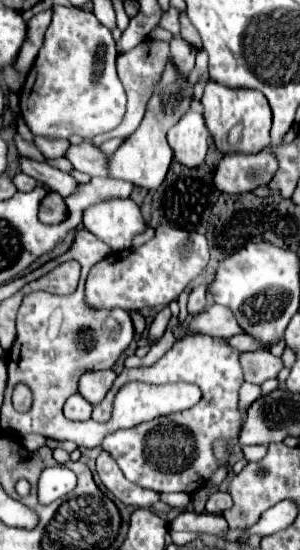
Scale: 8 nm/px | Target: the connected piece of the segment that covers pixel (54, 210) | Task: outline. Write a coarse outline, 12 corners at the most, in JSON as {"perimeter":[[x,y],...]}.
{"perimeter":[[48,192],[40,204],[42,224],[60,224],[66,204],[56,192]]}

